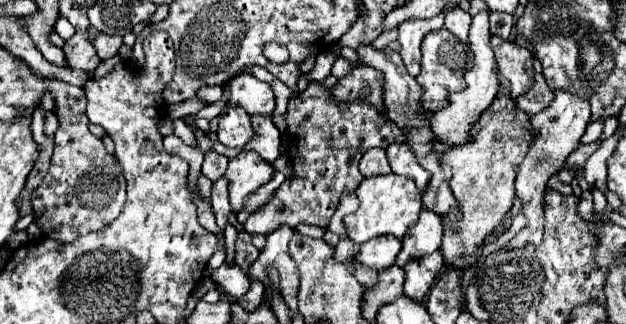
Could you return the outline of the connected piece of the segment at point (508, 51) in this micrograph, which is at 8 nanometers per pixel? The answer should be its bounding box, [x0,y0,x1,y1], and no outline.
[491,38,533,100]

